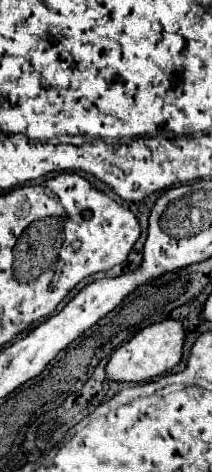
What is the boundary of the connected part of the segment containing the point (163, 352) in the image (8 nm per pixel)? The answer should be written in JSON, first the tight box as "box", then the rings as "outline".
{"box":[105,319,185,383],"outline":[[[167,319],[155,325],[141,329],[129,343],[121,345],[105,367],[105,375],[111,381],[127,381],[141,383],[161,377],[167,371],[173,371],[183,359],[183,343],[185,343],[185,325],[175,319]]]}

